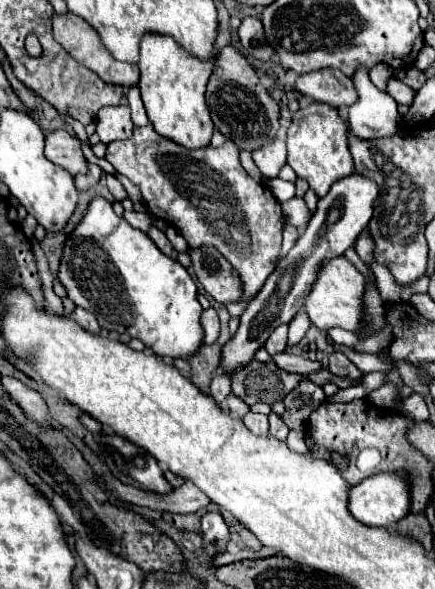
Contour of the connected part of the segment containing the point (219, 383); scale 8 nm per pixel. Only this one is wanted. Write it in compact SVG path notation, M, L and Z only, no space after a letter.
M219 369L219 373L213 375L213 381L211 381L211 397L217 403L221 403L229 393L231 393L231 373L225 373L223 369Z

